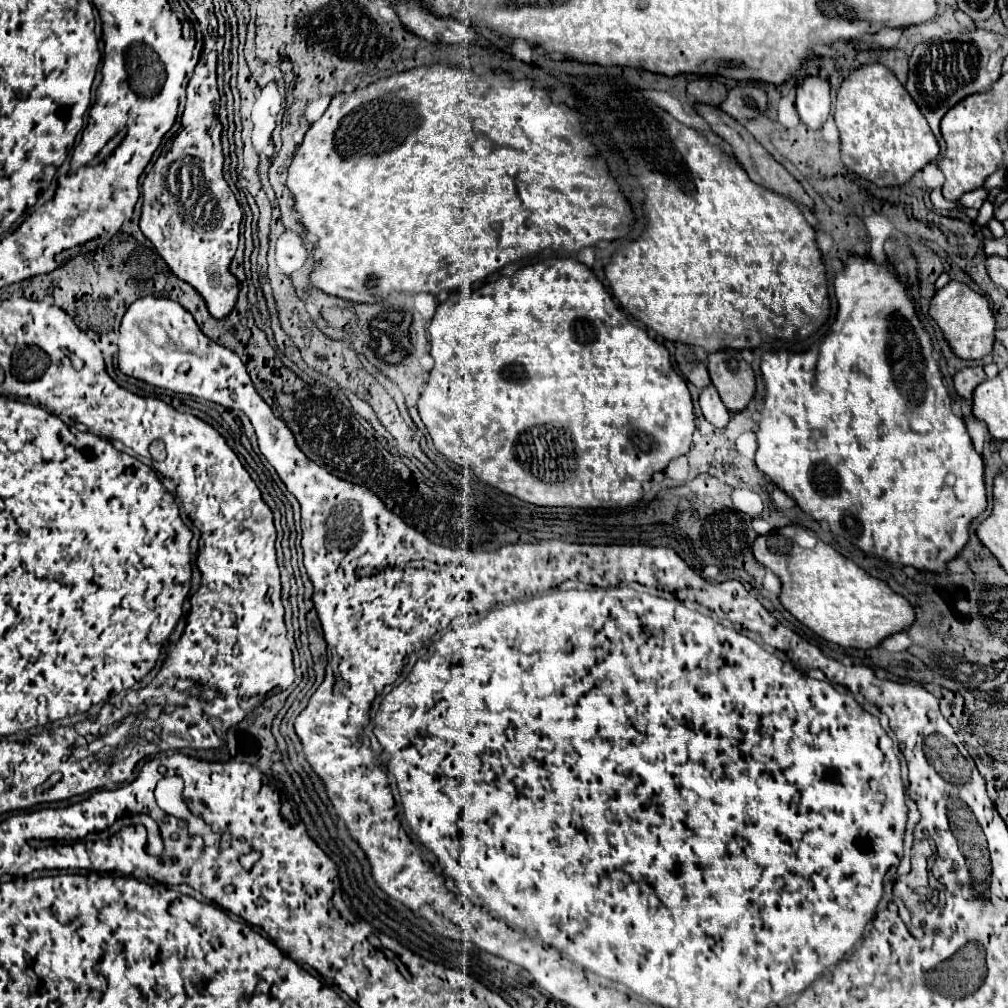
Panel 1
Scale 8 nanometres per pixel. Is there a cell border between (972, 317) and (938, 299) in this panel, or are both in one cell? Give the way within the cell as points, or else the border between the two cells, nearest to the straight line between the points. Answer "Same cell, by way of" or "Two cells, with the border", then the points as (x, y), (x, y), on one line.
Same cell, by way of (953, 313)

